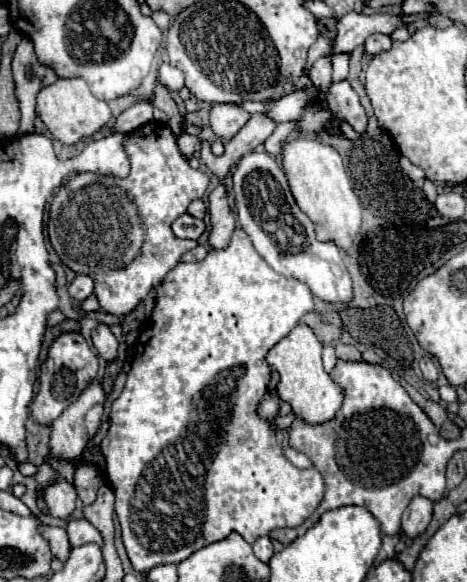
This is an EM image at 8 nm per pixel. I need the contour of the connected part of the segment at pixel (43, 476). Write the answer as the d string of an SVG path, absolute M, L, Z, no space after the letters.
M43 462L43 466L39 468L39 472L37 472L37 484L39 484L39 488L43 490L45 488L45 484L49 484L49 482L53 482L53 478L57 476L57 472L51 468L51 466L47 466L45 462Z

